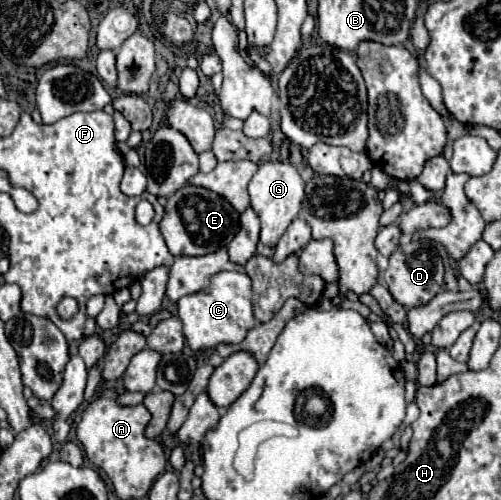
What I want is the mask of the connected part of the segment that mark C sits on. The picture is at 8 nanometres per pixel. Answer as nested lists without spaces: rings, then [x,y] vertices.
[[[221,271],[215,273],[211,277],[211,285],[203,291],[185,295],[177,301],[177,315],[183,321],[183,333],[185,339],[189,343],[191,349],[199,351],[199,349],[215,349],[219,343],[241,343],[247,335],[249,329],[253,329],[257,325],[257,319],[253,317],[253,309],[251,309],[251,281],[243,271]]]

